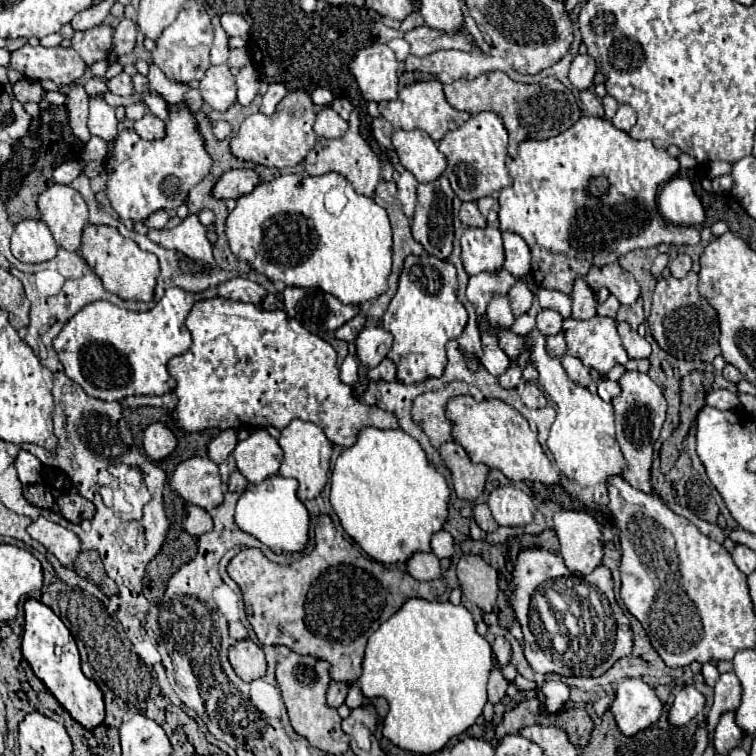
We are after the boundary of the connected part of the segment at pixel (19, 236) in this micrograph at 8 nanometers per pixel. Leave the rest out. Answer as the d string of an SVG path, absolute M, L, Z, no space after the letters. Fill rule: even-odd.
M20 221L12 233L12 255L22 263L42 263L56 257L58 245L44 221Z

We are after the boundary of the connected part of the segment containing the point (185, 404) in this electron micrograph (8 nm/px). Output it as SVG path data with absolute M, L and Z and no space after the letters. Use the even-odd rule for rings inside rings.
M204 299L192 307L186 327L192 335L192 347L168 363L168 373L176 379L174 393L178 395L174 421L186 431L202 431L208 427L276 427L282 431L292 419L302 419L320 425L332 443L350 447L356 443L356 431L364 427L398 427L394 413L380 405L366 405L358 397L354 401L352 387L340 381L334 347L304 329L296 319L290 319L286 311L266 311L254 303L232 299Z

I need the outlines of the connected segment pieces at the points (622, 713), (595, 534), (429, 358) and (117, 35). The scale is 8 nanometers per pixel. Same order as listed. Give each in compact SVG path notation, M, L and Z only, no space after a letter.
M624 679L616 691L612 713L620 731L630 737L656 723L662 715L662 707L654 689L642 679Z
M558 511L554 529L560 539L560 555L572 573L588 575L604 555L602 533L596 519L584 511Z
M428 253L410 255L404 261L398 291L392 297L382 327L394 335L388 359L396 365L396 379L400 383L420 383L430 377L440 377L446 367L446 343L458 339L468 323L468 313L456 297L458 281L456 267L450 261L436 259Z
M122 19L120 25L114 29L114 47L118 55L132 53L136 45L136 23L130 19Z

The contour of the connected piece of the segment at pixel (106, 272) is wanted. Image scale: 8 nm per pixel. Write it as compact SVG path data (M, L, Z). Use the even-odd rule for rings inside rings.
M86 225L82 235L80 255L94 269L94 273L102 279L106 291L134 301L152 301L154 287L158 279L158 259L152 253L142 251L132 239L126 239L118 233L116 227L110 225Z

